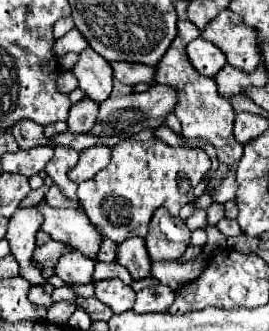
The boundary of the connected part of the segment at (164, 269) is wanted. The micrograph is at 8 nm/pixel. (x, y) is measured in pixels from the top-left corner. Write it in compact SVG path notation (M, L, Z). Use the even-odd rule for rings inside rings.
M198 256L196 260L190 262L152 262L150 264L150 272L154 278L158 278L162 284L170 286L172 290L182 288L184 284L192 282L194 278L200 276L200 272L204 270L204 258Z

